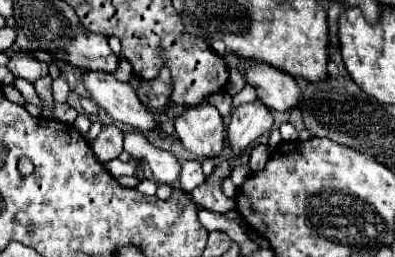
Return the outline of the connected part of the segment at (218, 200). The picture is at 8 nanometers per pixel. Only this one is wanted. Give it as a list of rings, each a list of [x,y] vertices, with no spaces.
[[[228,160],[214,166],[212,174],[204,180],[202,186],[194,190],[194,202],[202,208],[214,210],[214,212],[228,212],[234,210],[234,198],[228,198],[222,194],[222,180],[228,178],[232,172],[232,164]]]

